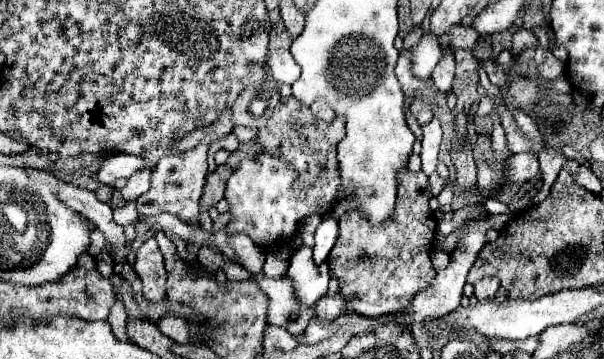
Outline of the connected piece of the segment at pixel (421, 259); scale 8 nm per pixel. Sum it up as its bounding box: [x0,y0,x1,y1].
[328,168,436,318]

